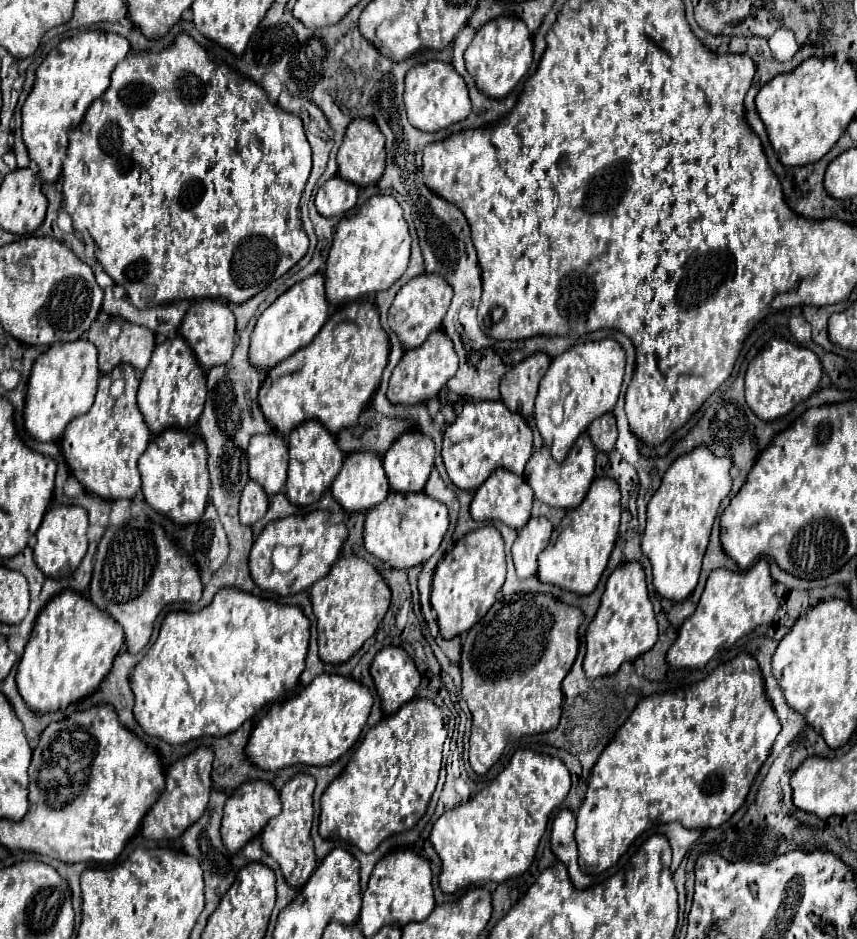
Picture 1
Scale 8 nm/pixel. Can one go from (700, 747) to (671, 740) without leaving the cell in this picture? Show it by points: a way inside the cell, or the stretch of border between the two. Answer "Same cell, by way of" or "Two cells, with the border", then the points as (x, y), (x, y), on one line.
Same cell, by way of (686, 746)

